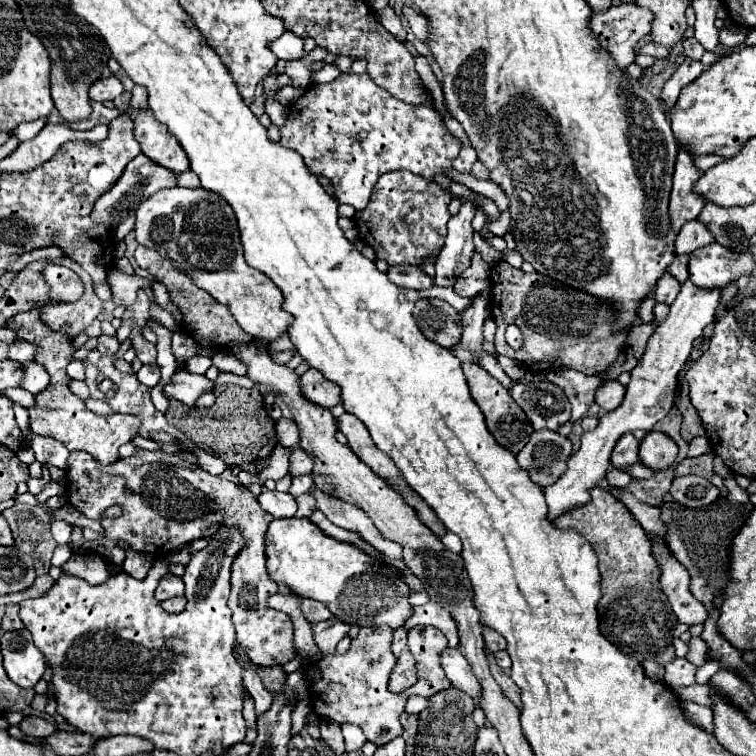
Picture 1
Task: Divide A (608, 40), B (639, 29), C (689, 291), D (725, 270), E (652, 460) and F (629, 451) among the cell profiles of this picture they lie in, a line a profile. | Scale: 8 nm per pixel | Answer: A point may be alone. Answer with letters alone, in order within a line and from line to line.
A B
C
D
E
F

